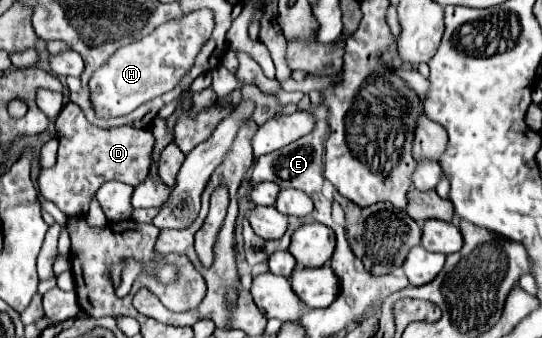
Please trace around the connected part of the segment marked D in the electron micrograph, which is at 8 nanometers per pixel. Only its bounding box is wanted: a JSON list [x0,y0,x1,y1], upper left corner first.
[39,102,155,218]

